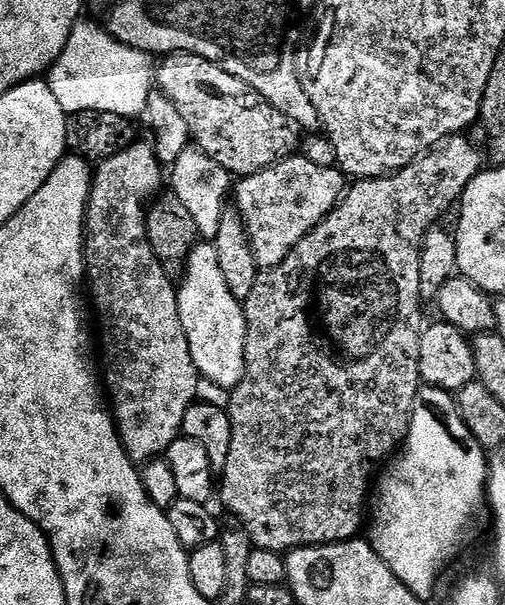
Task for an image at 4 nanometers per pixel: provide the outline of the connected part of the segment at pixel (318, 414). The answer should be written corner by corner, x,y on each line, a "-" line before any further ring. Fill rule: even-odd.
465,133
453,135
442,146
381,179
356,180
341,196
341,202
335,210
315,229
311,229
311,233
307,233
307,237
303,237
303,241
299,241
299,245
287,253
281,264
258,274
255,289
251,289
251,297
243,300
246,315
246,367
242,380
229,391
227,410
233,426
231,453
227,453
227,465
219,475
219,499
221,495
222,505
238,519
236,522
249,535
254,548
288,553
297,547
342,543
354,538
360,532
357,531
360,527
362,530
367,515
367,500
371,495
371,480
375,475
373,466
381,462
384,464
404,444
421,383
419,341
423,330
423,300
420,295
419,265
424,237
441,223
440,219
452,207
454,210
455,205
460,204
461,194
487,163
483,151
469,137

